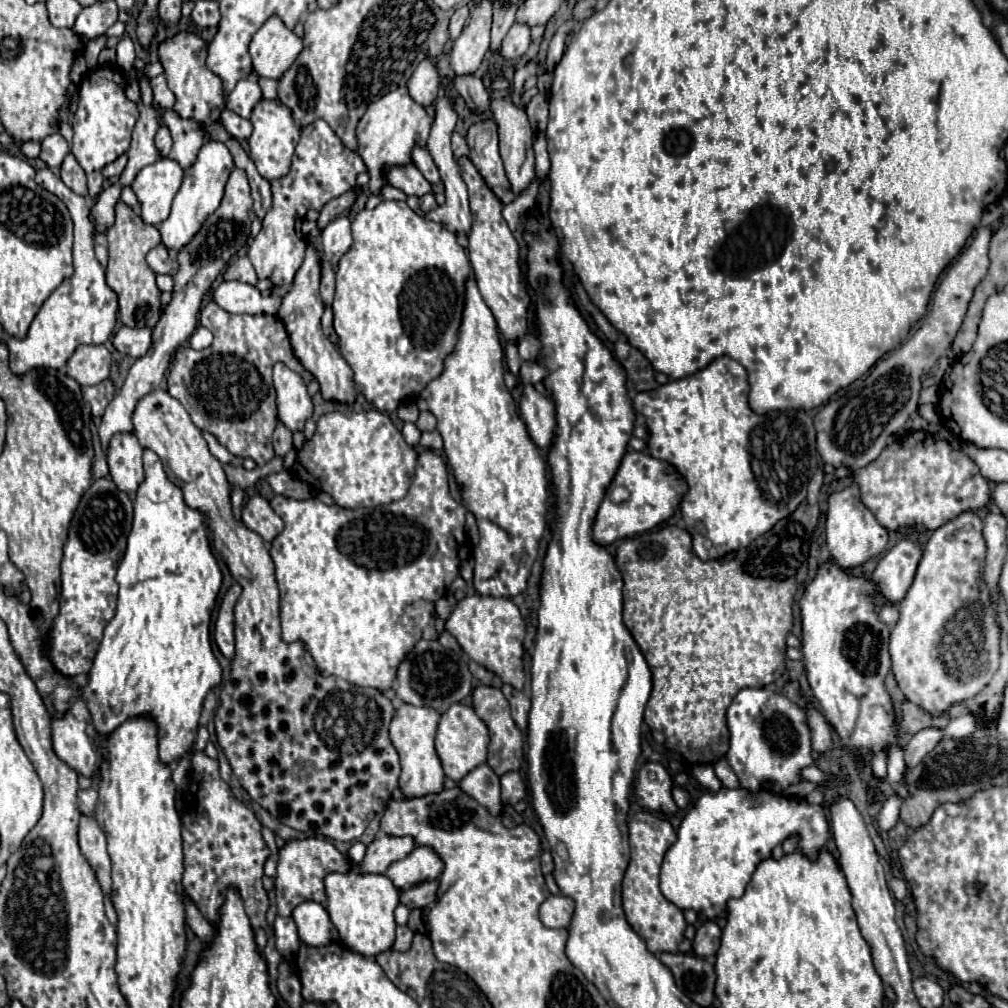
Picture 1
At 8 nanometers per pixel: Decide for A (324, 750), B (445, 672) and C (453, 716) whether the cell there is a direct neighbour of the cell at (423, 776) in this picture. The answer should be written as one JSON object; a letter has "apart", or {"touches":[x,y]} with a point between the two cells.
{"A":{"touches":[394,746]},"B":{"touches":[420,706]},"C":{"touches":[435,747]}}

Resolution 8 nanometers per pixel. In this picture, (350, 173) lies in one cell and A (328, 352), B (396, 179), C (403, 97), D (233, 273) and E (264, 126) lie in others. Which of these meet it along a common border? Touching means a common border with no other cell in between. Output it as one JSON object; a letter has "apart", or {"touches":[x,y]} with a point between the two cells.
{"A":{"touches":[300,264]},"B":"apart","C":{"touches":[362,160]},"D":{"touches":[252,264]},"E":{"touches":[291,158]}}

